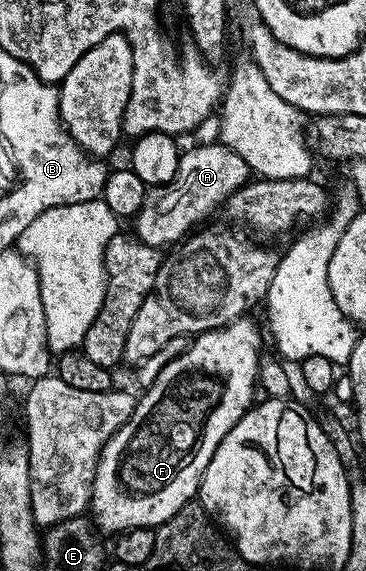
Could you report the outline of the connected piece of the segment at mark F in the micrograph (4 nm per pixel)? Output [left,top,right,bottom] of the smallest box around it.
[89,317,263,533]

